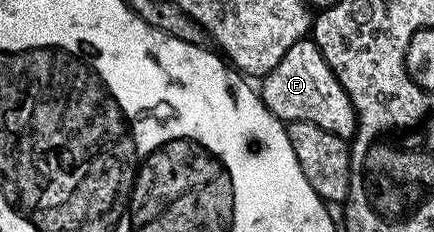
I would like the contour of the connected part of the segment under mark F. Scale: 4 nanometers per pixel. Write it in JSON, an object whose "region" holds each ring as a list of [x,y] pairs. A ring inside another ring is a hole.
{"region":[[[314,38],[299,39],[273,65],[269,74],[262,76],[261,98],[267,110],[273,112],[284,124],[297,121],[309,121],[313,125],[321,125],[321,129],[329,129],[329,133],[337,133],[337,137],[350,140],[355,134],[355,110],[337,77],[329,69],[321,49]]]}

